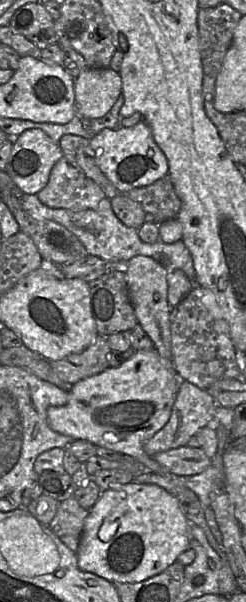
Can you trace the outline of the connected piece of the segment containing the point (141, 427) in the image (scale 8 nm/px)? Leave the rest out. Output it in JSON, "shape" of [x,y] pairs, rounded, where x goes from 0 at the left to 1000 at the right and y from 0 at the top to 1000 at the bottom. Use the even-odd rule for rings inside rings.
{"shape":[[[561,581],[472,611],[439,610],[419,618],[325,631],[297,638],[276,651],[276,666],[256,674],[207,674],[191,679],[191,699],[203,711],[301,731],[362,733],[524,756],[593,772],[638,787],[691,786],[585,748],[585,738],[642,718],[687,698],[732,638],[748,631],[715,618],[699,598],[654,593],[630,581]]]}

